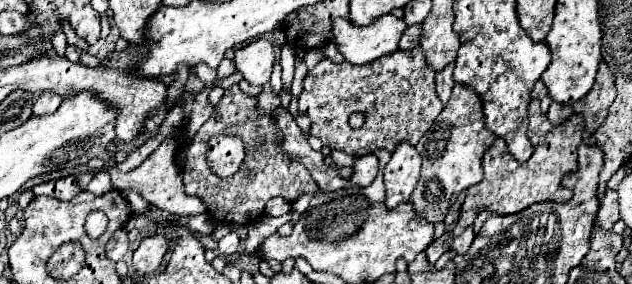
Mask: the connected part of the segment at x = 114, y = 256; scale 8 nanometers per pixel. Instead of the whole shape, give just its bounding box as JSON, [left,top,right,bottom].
[106,229,128,261]

